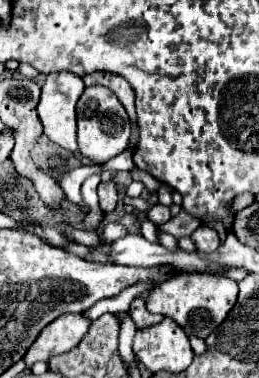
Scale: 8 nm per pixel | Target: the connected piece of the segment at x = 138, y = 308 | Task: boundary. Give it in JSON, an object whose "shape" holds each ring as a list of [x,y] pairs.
{"shape":[[[135,298],[135,300],[131,302],[129,314],[131,314],[131,318],[133,318],[133,322],[135,322],[137,328],[147,328],[147,326],[153,326],[153,324],[157,324],[157,322],[163,320],[161,314],[151,314],[151,312],[147,312],[145,302],[143,302],[141,298]]]}

